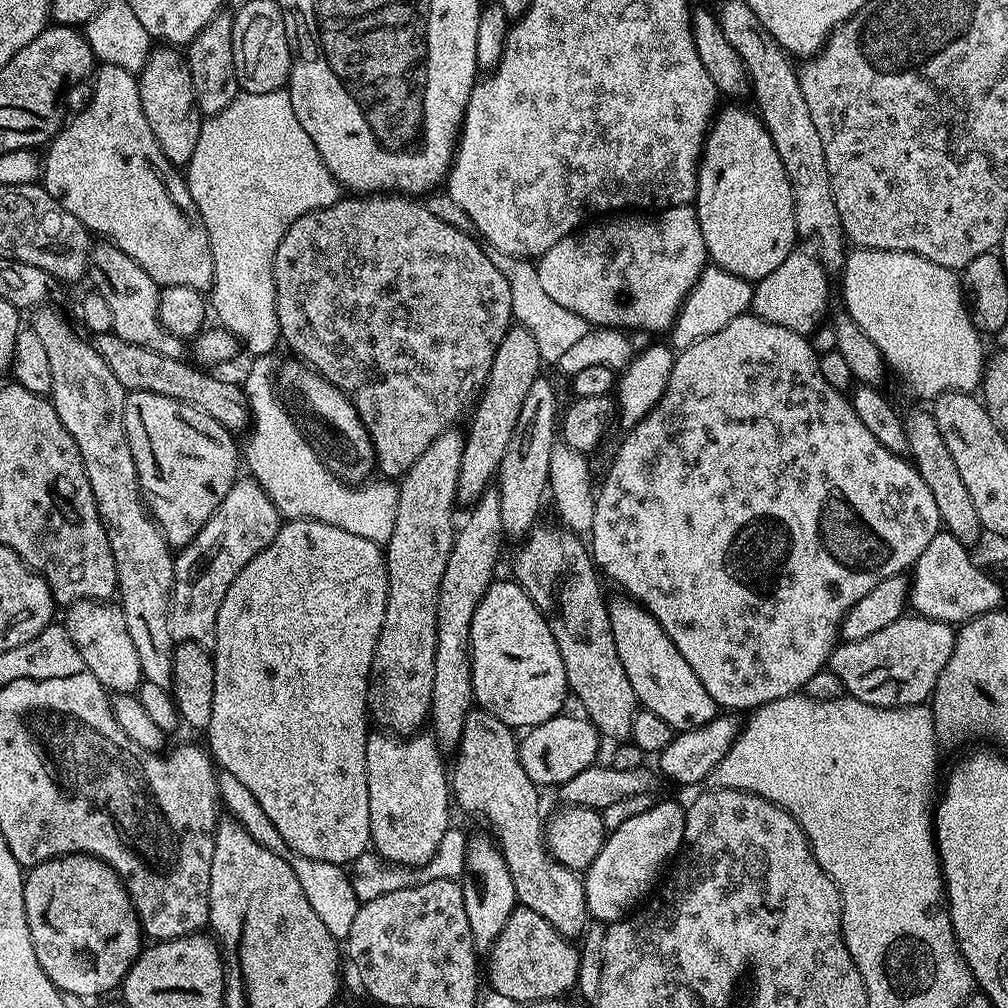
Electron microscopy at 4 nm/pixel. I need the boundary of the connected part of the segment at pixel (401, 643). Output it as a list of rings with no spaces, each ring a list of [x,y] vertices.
[[[445,430],[439,432],[437,436],[431,437],[426,446],[426,450],[422,455],[417,456],[411,464],[408,465],[403,473],[404,481],[398,484],[400,489],[400,497],[398,498],[398,510],[396,511],[396,526],[394,534],[388,540],[386,545],[386,559],[388,562],[388,605],[386,606],[386,614],[384,615],[384,625],[380,631],[380,637],[376,643],[376,657],[372,660],[372,674],[368,686],[368,714],[373,725],[376,724],[384,732],[389,732],[392,736],[400,736],[396,738],[411,738],[421,731],[420,728],[425,727],[426,721],[429,719],[432,708],[432,678],[434,666],[434,654],[436,653],[436,603],[440,597],[440,583],[446,571],[447,558],[451,554],[454,539],[454,526],[452,528],[452,504],[456,497],[456,482],[458,480],[458,470],[462,466],[462,450],[464,449],[465,433],[451,432]]]

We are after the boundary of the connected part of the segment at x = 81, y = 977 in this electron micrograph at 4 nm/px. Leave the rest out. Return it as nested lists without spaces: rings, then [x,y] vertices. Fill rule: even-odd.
[[[55,856],[53,860],[29,867],[24,878],[24,909],[38,966],[42,966],[52,985],[69,997],[100,996],[112,987],[115,989],[142,951],[140,917],[136,915],[129,889],[119,873],[98,856]],[[75,952],[89,952],[92,955],[92,972],[84,972],[82,965],[72,964]]]

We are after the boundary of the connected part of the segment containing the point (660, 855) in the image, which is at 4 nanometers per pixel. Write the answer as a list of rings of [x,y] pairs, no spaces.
[[[664,800],[660,804],[659,801],[653,803],[650,810],[638,814],[638,818],[630,818],[630,822],[622,822],[622,826],[611,829],[607,833],[604,845],[600,847],[599,854],[594,858],[592,865],[586,869],[586,875],[583,877],[589,913],[605,922],[622,920],[653,891],[657,883],[656,875],[660,871],[661,873],[665,871],[666,865],[679,853],[680,846],[684,842],[685,811],[683,803],[680,805],[672,800]]]

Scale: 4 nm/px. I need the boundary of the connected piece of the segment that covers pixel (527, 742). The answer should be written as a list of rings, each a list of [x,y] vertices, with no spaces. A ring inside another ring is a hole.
[[[561,714],[550,718],[538,726],[527,729],[519,737],[520,765],[538,786],[565,784],[570,782],[570,778],[574,778],[574,774],[582,774],[582,770],[593,767],[597,763],[596,755],[600,752],[600,744],[602,745],[600,733],[592,727],[587,719],[581,718],[579,715],[577,715],[578,717],[568,715]]]

